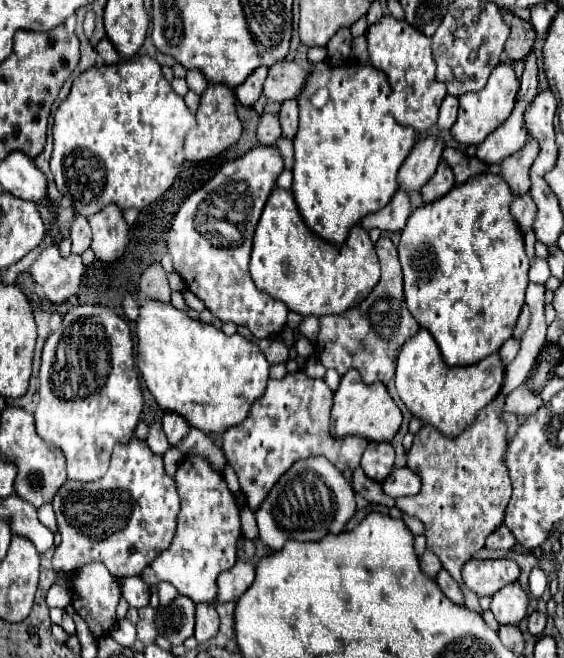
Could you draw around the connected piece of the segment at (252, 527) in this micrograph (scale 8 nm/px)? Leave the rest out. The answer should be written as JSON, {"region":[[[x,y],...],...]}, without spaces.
{"region":[[[242,508],[240,516],[242,516],[242,534],[246,538],[258,540],[258,528],[256,528],[256,518],[254,518],[252,510],[250,508]]]}

